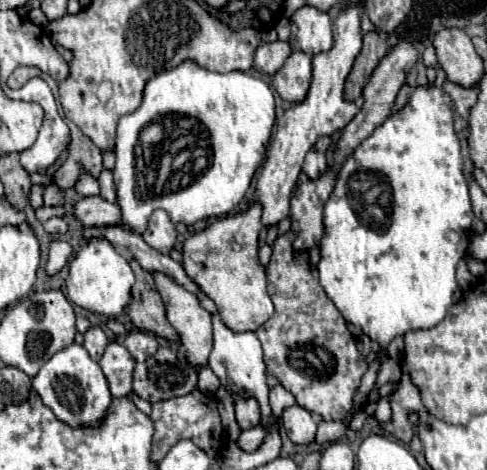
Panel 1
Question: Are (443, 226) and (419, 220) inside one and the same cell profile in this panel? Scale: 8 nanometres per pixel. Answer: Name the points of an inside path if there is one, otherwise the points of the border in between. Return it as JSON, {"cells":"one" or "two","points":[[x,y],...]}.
{"cells":"one","points":[[435,220]]}

